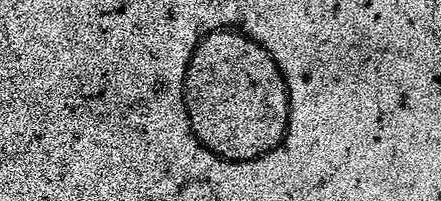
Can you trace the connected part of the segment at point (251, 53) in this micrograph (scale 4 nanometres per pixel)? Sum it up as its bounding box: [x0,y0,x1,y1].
[185,30,289,160]

